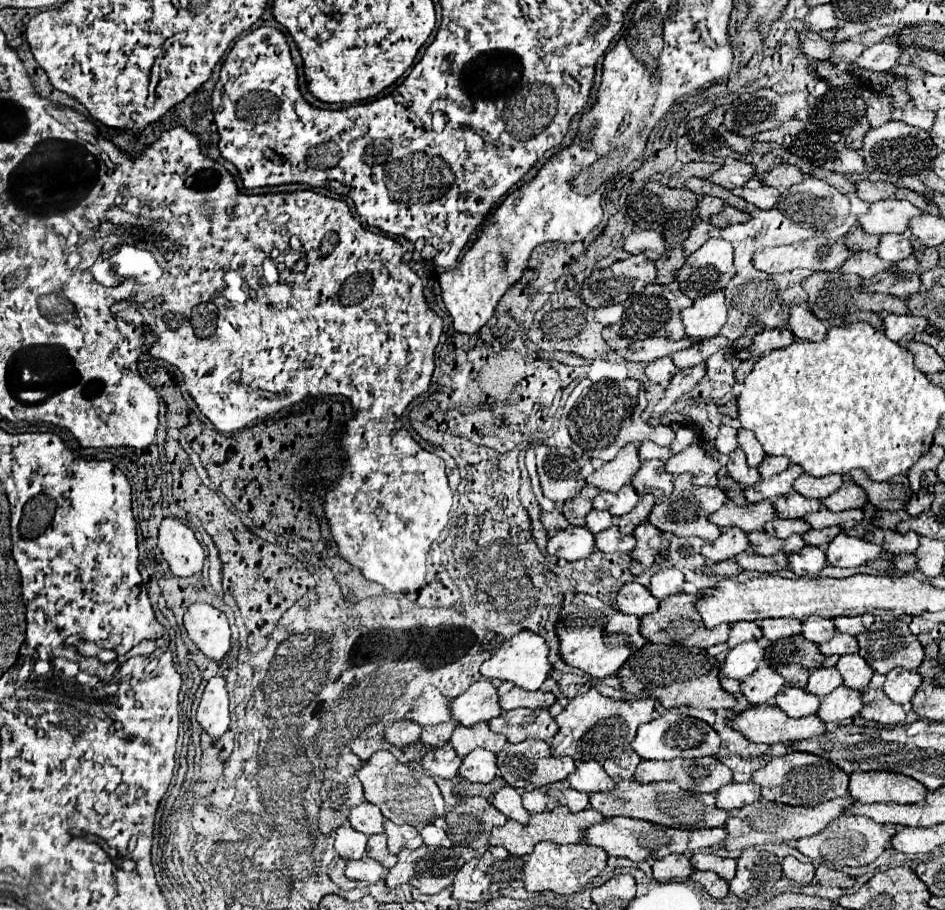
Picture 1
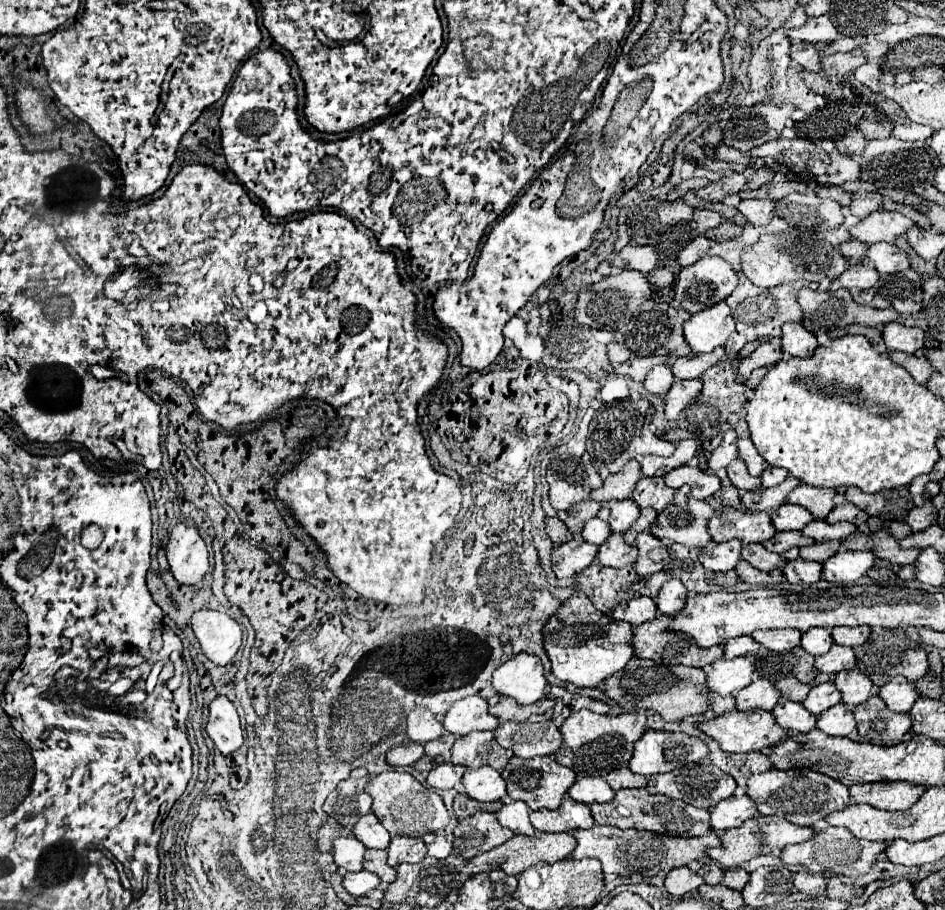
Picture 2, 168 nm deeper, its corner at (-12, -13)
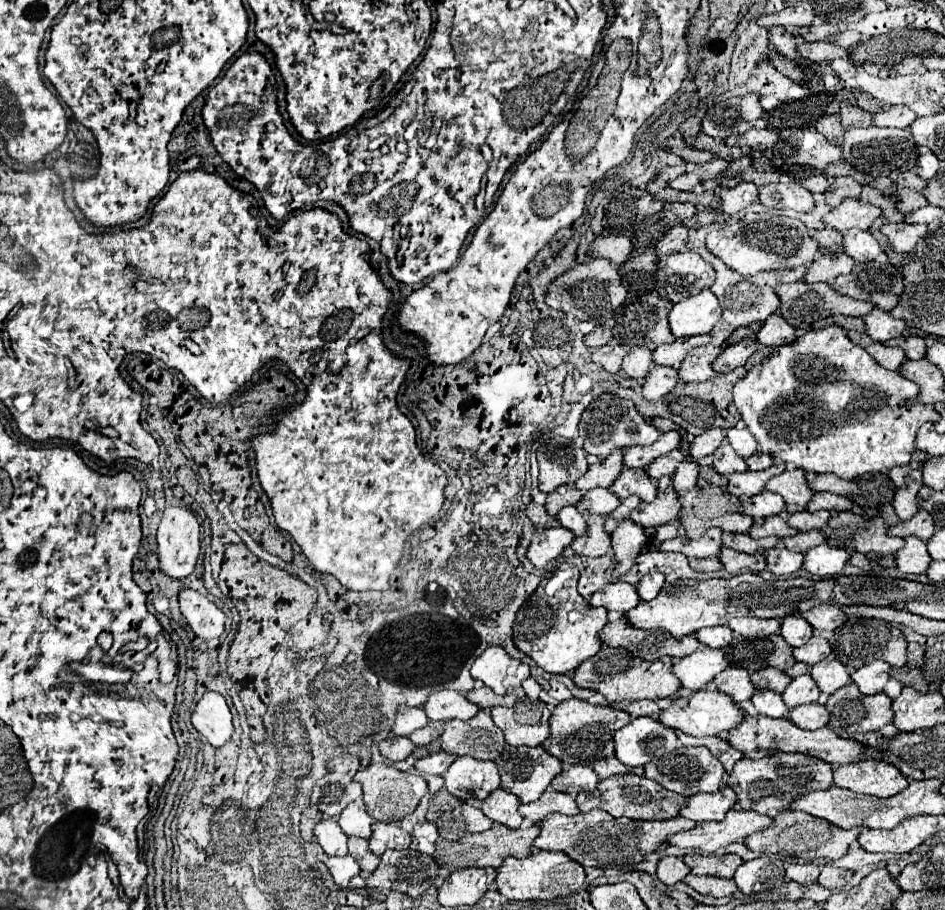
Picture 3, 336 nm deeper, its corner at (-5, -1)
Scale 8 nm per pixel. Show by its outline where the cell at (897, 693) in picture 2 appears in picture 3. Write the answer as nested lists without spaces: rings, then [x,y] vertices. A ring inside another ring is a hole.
[[[877,660],[867,666],[861,666],[859,670],[853,670],[851,680],[861,690],[861,694],[877,694],[883,692],[885,682],[889,680],[889,668],[889,664]]]

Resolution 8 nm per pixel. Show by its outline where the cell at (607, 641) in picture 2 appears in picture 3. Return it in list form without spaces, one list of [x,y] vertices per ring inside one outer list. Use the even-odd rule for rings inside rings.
[[[569,562],[557,566],[557,570],[549,578],[543,578],[537,590],[523,602],[513,624],[515,648],[531,656],[539,668],[551,674],[567,674],[575,670],[601,648],[597,632],[607,624],[607,610],[593,608],[577,592],[577,580],[577,566]]]

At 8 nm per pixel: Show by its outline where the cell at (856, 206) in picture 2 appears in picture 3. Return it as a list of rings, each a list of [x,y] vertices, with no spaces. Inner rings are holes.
[[[833,178],[829,180],[829,190],[825,192],[825,202],[827,206],[835,208],[841,198],[859,198],[863,186],[855,182],[853,178]]]

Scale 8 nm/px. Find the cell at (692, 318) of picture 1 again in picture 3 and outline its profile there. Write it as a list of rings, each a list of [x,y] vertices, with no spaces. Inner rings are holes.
[[[709,288],[673,304],[667,316],[675,338],[709,334],[719,318],[721,318],[721,306]]]

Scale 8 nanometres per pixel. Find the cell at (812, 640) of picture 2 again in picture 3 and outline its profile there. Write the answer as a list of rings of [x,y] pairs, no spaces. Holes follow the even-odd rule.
[[[787,616],[781,622],[779,634],[785,638],[785,642],[789,646],[797,648],[797,646],[803,646],[811,638],[813,630],[811,630],[811,626],[809,626],[809,622],[805,618],[801,618],[801,616]]]

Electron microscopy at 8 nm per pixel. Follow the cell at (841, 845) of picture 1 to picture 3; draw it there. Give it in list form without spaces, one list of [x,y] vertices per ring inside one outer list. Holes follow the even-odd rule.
[[[783,810],[773,818],[773,826],[767,826],[765,830],[751,834],[745,838],[745,846],[753,852],[765,852],[765,854],[781,854],[781,856],[793,856],[793,858],[803,858],[805,862],[815,860],[815,858],[829,858],[837,860],[847,854],[849,846],[857,840],[859,828],[843,830],[833,824],[829,824],[823,818],[815,818],[805,812],[793,812],[793,810]]]

